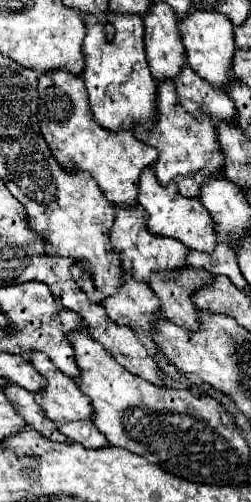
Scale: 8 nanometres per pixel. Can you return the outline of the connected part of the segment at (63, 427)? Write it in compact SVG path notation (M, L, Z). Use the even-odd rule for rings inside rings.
M58 421L58 431L64 433L68 439L92 449L92 447L106 447L108 441L104 435L98 433L98 429L92 425L92 421Z

